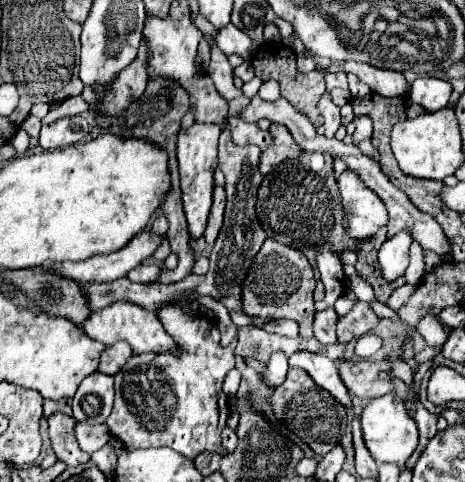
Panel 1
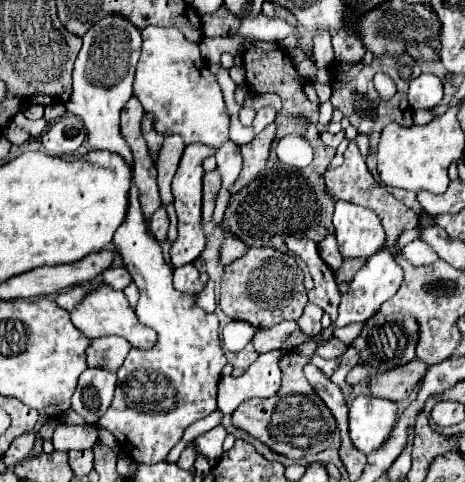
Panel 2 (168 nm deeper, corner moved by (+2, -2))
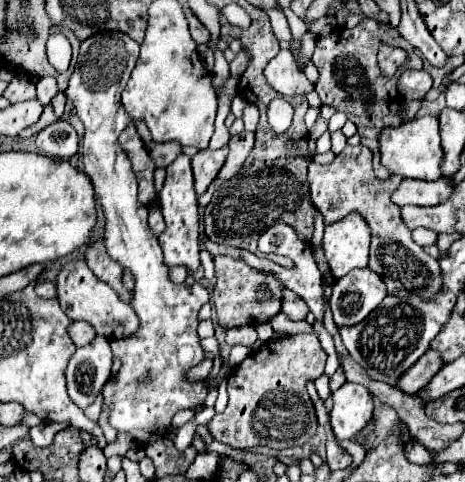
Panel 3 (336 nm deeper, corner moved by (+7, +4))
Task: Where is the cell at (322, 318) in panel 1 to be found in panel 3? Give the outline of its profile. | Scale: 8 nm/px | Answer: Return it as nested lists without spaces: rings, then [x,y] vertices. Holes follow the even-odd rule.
[[[285,290],[281,312],[285,312],[291,320],[305,320],[305,316],[309,314],[309,308],[305,306],[305,302],[301,302],[301,298],[297,298],[297,294],[293,294],[291,290]]]

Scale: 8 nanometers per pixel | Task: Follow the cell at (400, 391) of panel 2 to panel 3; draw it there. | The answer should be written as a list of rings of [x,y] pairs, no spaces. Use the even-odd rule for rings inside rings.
[[[427,350],[409,370],[407,374],[401,374],[401,378],[397,380],[397,388],[405,394],[415,394],[419,392],[423,386],[429,384],[429,380],[441,370],[443,360],[435,350]]]

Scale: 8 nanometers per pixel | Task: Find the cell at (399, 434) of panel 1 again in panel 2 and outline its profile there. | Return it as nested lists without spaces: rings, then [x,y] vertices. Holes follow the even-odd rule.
[[[360,394],[348,408],[348,432],[352,444],[370,454],[378,448],[386,436],[390,436],[396,424],[396,404],[392,400]]]

